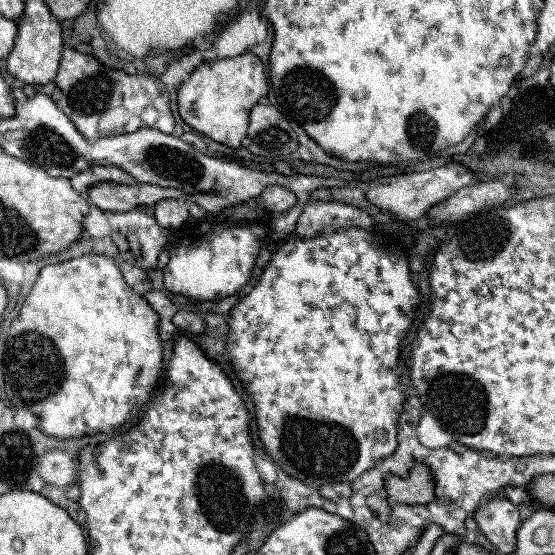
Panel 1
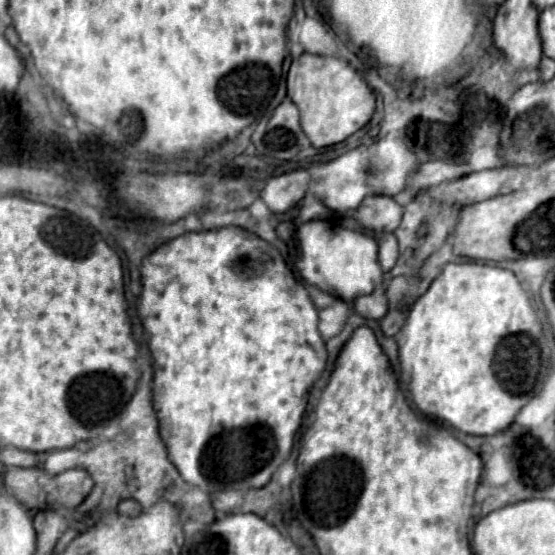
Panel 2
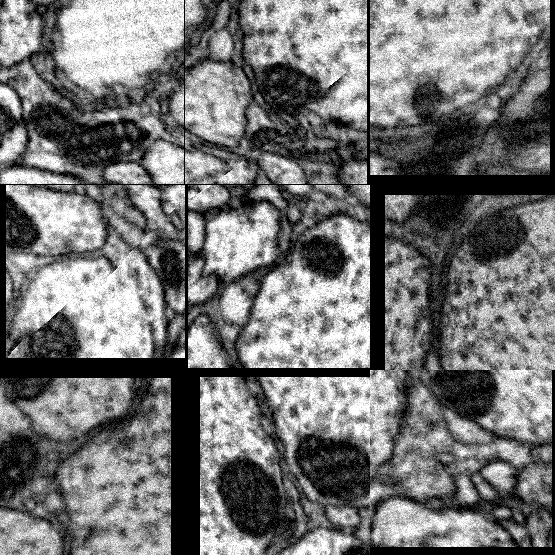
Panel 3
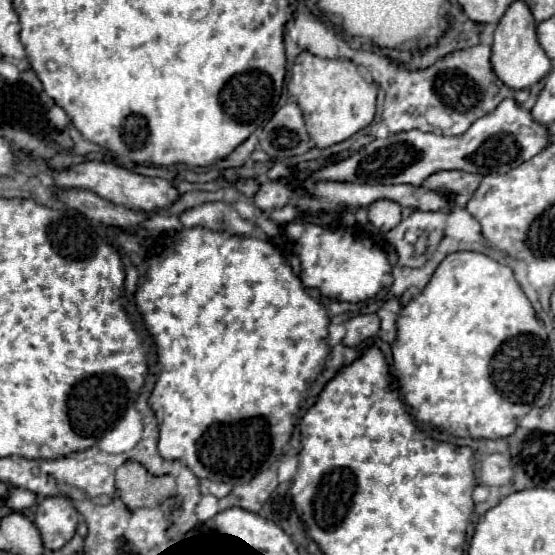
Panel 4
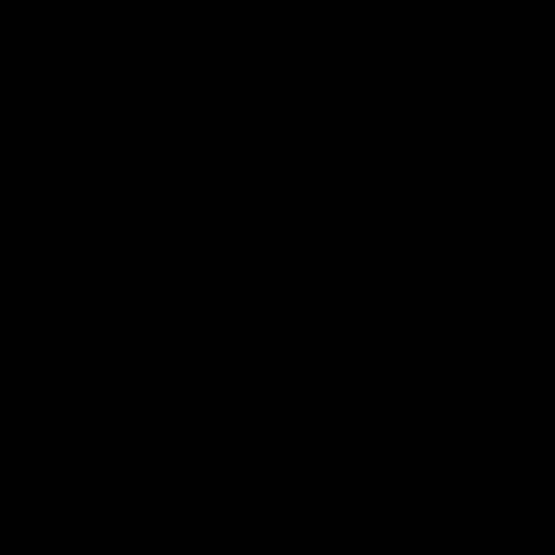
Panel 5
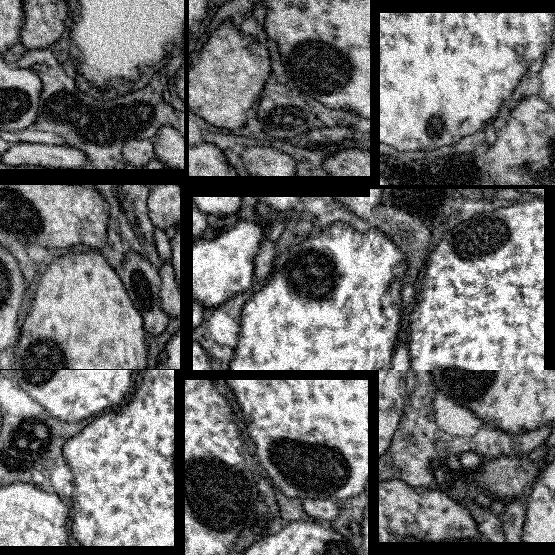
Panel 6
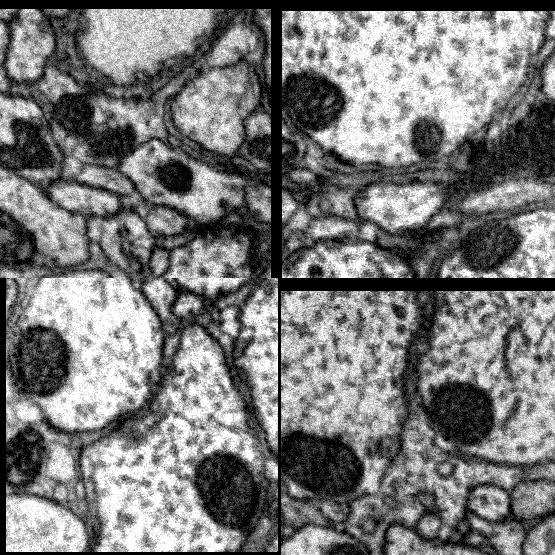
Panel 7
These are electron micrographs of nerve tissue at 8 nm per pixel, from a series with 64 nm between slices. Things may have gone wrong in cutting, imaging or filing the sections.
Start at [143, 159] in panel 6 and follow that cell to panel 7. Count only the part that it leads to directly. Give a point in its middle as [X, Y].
[95, 176]

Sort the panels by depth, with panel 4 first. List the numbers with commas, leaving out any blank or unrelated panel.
4, 1, 7, 2, 3, 6

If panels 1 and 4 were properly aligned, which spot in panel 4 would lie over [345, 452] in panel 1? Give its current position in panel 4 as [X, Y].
[209, 452]

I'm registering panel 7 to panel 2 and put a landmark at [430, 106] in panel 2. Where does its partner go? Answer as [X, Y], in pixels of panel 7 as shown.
[117, 115]

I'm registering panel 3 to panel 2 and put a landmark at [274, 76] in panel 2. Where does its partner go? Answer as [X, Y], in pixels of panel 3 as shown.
[261, 82]

